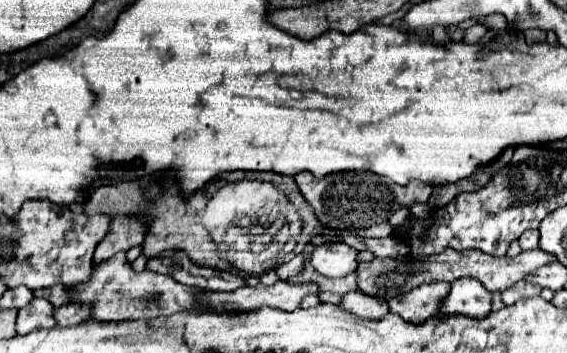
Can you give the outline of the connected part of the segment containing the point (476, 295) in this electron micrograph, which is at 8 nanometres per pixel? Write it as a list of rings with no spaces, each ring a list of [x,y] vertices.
[[[456,279],[452,281],[450,293],[440,303],[440,313],[444,315],[468,315],[468,317],[484,317],[490,313],[492,295],[476,279]]]

